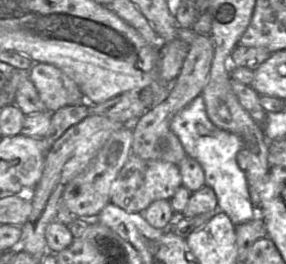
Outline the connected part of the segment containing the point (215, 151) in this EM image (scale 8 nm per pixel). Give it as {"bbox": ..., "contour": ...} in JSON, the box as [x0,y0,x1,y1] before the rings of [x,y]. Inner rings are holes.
{"bbox":[170,96,257,226],"contour":[[[198,96],[177,113],[170,123],[170,129],[180,140],[186,154],[201,165],[205,185],[216,194],[218,210],[226,214],[234,226],[255,219],[257,214],[250,199],[246,174],[240,169],[236,159],[237,153],[244,149],[243,140],[219,129],[209,120],[203,97]]]}

